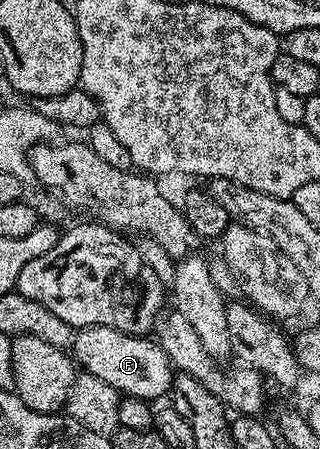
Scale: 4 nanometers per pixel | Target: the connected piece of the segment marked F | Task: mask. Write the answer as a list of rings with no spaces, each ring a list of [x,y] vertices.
[[[82,326],[73,335],[71,354],[84,373],[99,376],[99,380],[111,384],[118,394],[154,400],[170,393],[175,374],[160,344],[149,340],[145,336],[119,332],[106,326]]]

